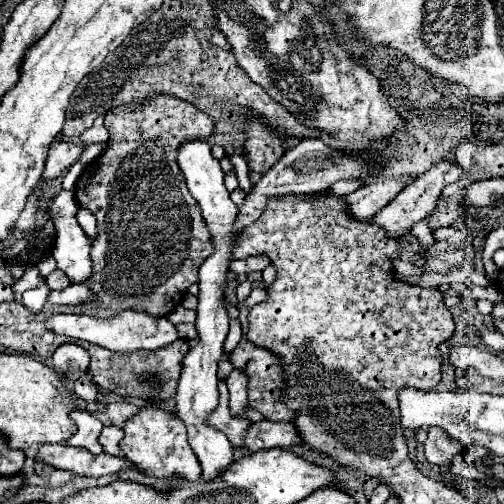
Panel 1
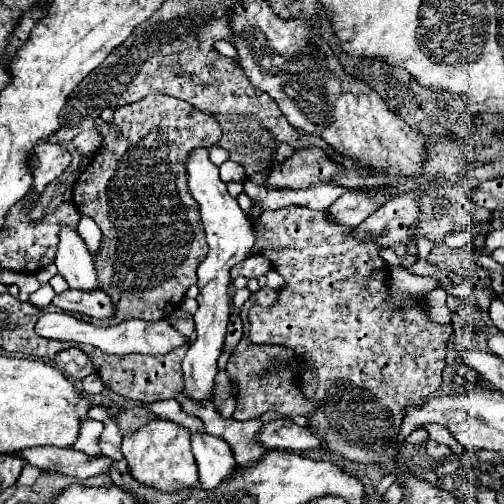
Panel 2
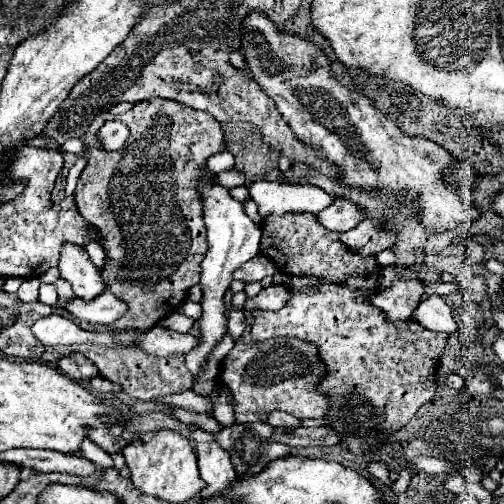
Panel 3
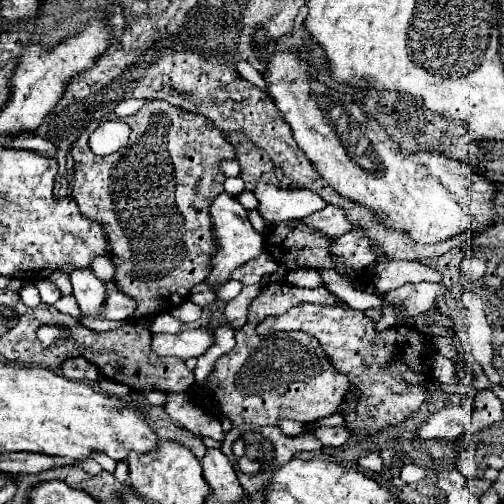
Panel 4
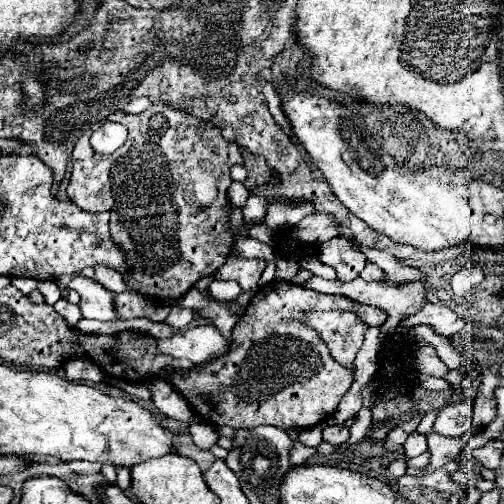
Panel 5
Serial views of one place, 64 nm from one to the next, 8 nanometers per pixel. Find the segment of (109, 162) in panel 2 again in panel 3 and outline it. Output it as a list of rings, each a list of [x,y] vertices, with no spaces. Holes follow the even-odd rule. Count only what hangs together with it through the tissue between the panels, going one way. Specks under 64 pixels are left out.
[[[148,98],[134,104],[128,112],[118,116],[100,114],[84,134],[90,146],[88,162],[78,178],[74,200],[80,214],[100,230],[100,244],[106,252],[102,280],[106,290],[130,306],[126,314],[116,320],[116,330],[140,328],[146,330],[158,324],[164,316],[174,312],[184,300],[186,292],[200,280],[200,262],[208,250],[203,204],[196,190],[195,178],[200,178],[200,168],[209,157],[224,150],[222,126],[206,112],[198,112],[186,104],[168,98]],[[114,118],[130,128],[130,138],[120,150],[104,150],[98,144],[98,130],[104,120]]]

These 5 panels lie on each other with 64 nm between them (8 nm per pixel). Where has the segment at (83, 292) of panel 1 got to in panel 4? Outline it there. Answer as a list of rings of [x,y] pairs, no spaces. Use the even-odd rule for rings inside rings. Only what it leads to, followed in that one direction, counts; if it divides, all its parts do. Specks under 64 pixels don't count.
[[[116,288],[108,290],[108,300],[104,300],[104,308],[100,310],[100,320],[126,320],[134,312],[134,300]]]

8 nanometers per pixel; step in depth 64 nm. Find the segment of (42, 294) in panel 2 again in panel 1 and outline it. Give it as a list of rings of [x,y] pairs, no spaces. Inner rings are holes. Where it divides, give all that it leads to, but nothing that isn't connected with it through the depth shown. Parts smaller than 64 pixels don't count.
[[[40,286],[40,288],[36,288],[36,290],[26,290],[26,292],[22,294],[22,304],[24,304],[30,312],[40,312],[42,306],[44,306],[44,302],[46,302],[46,298],[48,298],[48,292],[50,292],[48,286]]]

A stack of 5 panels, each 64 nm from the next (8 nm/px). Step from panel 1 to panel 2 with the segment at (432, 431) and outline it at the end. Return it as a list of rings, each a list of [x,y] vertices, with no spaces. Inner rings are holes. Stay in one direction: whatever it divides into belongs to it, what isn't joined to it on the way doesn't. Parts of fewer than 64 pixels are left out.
[[[428,440],[426,442],[426,454],[432,458],[432,460],[438,460],[438,462],[444,462],[452,456],[452,450],[446,446],[446,444],[438,444],[436,440]]]

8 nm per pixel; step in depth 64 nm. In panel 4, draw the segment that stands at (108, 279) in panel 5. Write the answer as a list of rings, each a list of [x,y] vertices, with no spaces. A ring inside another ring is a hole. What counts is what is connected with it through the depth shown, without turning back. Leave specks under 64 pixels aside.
[[[96,256],[96,258],[92,258],[90,268],[94,270],[94,274],[96,274],[100,280],[112,282],[112,278],[114,278],[114,266],[112,266],[112,262],[110,262],[108,256]]]

